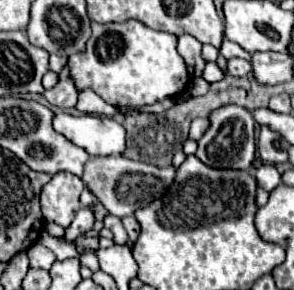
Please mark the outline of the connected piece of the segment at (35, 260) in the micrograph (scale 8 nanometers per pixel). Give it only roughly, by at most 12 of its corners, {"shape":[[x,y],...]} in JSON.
{"shape":[[40,243],[26,253],[30,267],[48,271],[56,261],[54,253]]}

